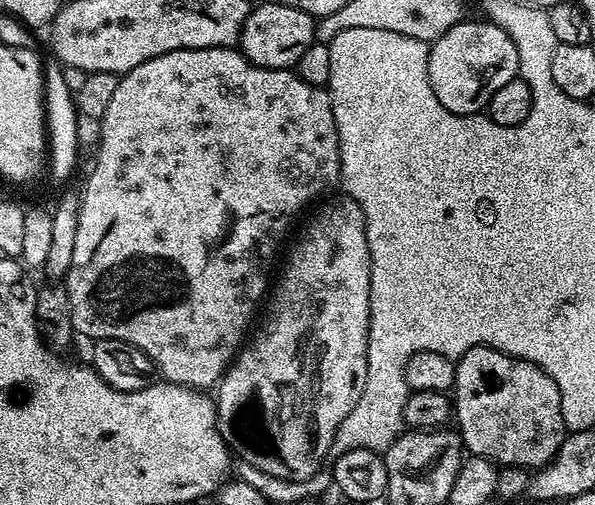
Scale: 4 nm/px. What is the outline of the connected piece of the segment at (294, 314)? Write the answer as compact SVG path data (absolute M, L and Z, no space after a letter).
M351 198L343 199L336 200L333 204L328 204L313 214L312 221L304 228L305 240L300 240L293 246L292 253L284 264L285 272L275 277L274 287L267 301L268 309L266 309L267 304L263 309L265 312L264 321L260 324L261 332L256 337L253 335L246 346L241 347L236 353L235 361L229 364L228 371L224 373L224 377L214 392L216 419L224 439L237 453L241 452L239 455L243 459L258 466L258 470L266 470L266 474L274 474L274 478L279 480L308 480L325 467L342 418L346 418L346 414L354 410L354 402L358 402L362 394L362 386L366 386L366 354L368 353L368 323L370 322L370 246L366 242L364 215L358 202L354 202Z

